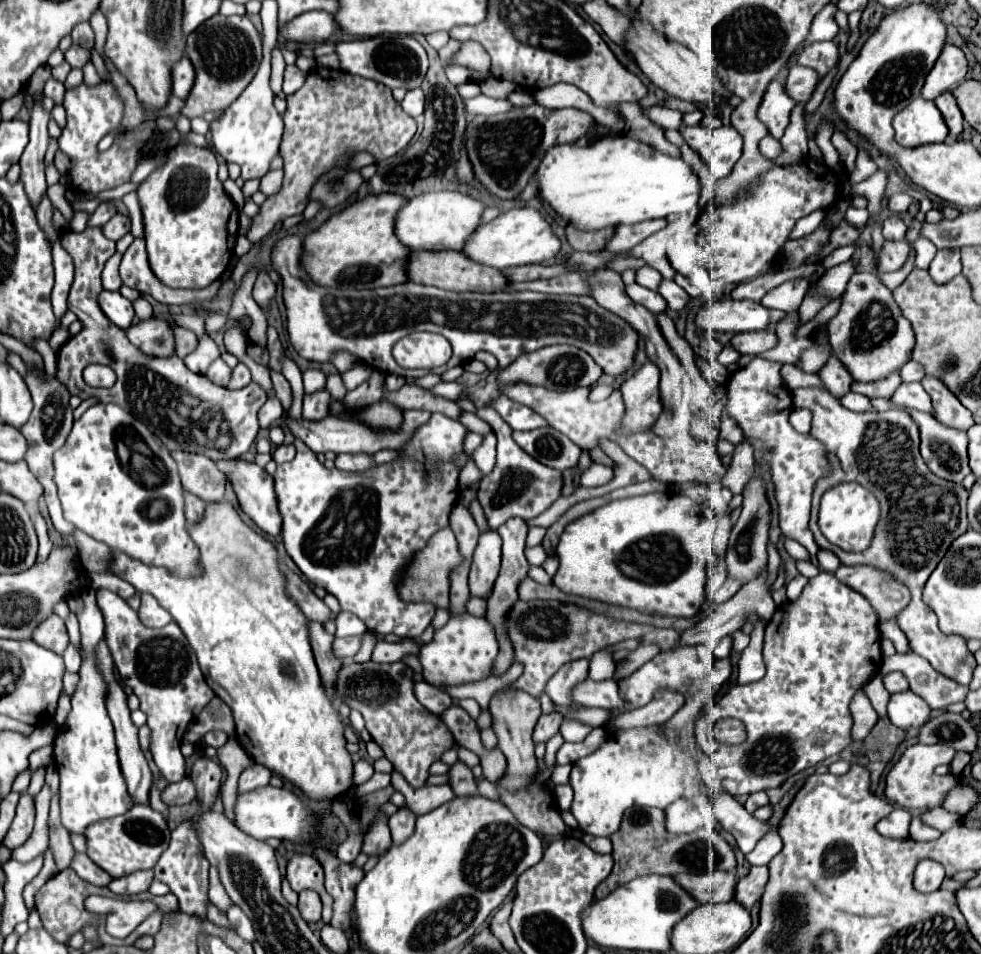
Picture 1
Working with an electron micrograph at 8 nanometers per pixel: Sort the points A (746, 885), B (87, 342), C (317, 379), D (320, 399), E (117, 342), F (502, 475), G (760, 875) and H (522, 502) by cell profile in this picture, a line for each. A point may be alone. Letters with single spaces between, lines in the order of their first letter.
A G
B E
C
D
F H

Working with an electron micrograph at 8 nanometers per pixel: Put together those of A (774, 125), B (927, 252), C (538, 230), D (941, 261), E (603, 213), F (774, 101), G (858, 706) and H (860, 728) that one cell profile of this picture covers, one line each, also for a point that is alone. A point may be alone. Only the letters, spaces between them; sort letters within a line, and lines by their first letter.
A F
B
C
D
E
G H

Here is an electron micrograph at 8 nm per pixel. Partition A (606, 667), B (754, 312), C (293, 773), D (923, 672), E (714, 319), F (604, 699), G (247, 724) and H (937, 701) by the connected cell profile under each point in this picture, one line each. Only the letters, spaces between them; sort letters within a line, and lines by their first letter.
A
B E
C G
D H
F

